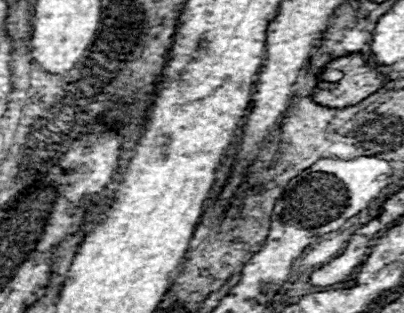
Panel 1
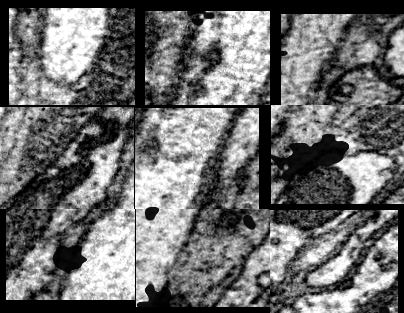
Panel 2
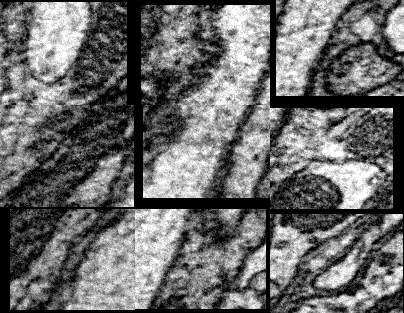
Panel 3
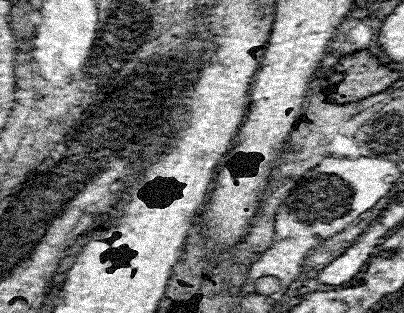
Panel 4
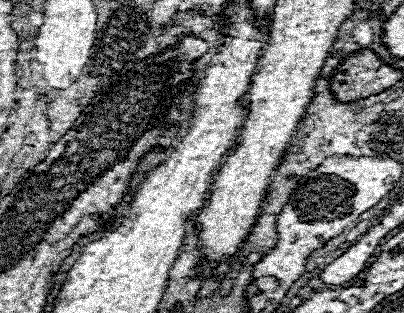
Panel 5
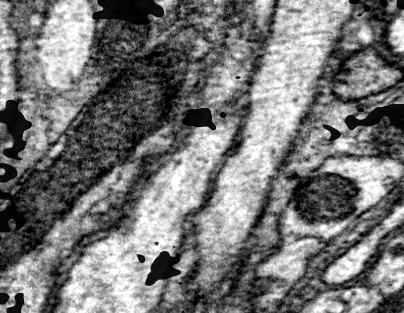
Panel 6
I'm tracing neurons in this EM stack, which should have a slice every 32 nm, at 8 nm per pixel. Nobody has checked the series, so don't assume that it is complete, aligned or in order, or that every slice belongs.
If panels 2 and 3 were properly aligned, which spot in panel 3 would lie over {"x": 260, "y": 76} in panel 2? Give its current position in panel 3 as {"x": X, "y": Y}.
{"x": 256, "y": 70}

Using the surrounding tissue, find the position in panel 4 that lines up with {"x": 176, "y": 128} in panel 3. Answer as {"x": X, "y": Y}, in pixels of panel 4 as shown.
{"x": 168, "y": 140}

